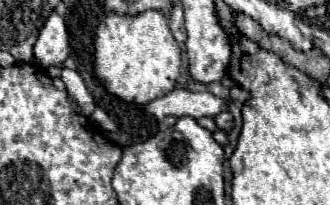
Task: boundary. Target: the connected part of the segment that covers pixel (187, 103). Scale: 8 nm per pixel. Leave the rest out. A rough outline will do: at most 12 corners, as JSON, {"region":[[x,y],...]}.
{"region":[[175,87],[143,107],[159,121],[173,117],[215,117],[225,99],[209,91]]}

